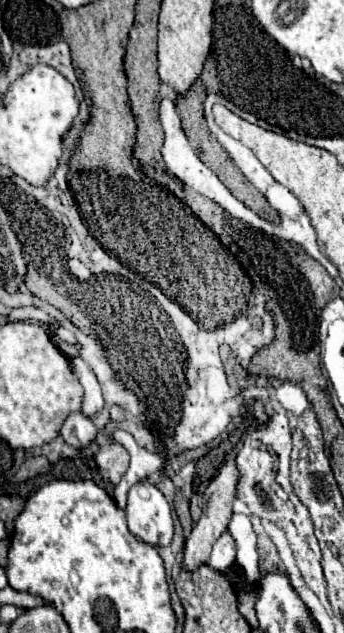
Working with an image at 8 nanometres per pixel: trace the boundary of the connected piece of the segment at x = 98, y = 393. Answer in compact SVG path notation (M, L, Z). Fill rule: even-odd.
M66 356L68 362L70 362L70 368L72 372L76 374L76 378L80 380L82 388L84 388L84 402L82 402L82 412L86 416L94 416L94 412L98 412L104 404L104 398L102 398L102 390L100 390L100 384L94 376L94 372L86 366L86 362L78 356Z

